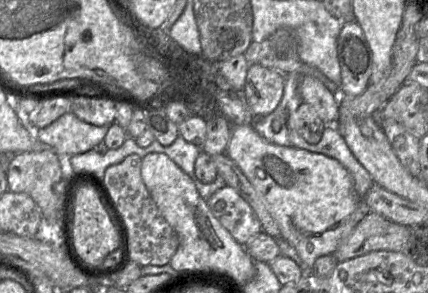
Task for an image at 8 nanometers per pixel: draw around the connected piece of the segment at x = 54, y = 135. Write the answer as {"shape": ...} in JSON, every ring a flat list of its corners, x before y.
{"shape":[[67,112,44,128,34,128,39,141,59,156,84,153,103,141,110,125,95,126]]}

